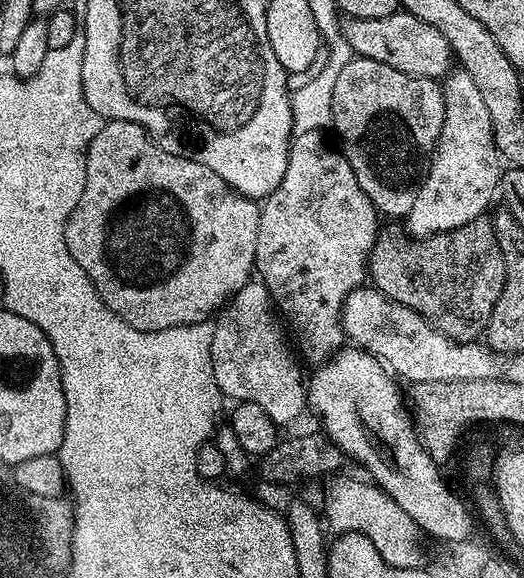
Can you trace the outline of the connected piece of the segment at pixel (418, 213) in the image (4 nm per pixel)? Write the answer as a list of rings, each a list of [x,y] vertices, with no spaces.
[[[457,68],[444,79],[441,91],[445,111],[437,149],[433,151],[433,163],[429,165],[421,190],[415,196],[415,205],[403,219],[403,224],[409,228],[408,233],[413,238],[430,238],[432,234],[445,234],[448,230],[474,222],[486,213],[485,209],[492,204],[493,198],[495,202],[501,185],[503,159],[495,144],[491,112],[487,112],[487,103],[484,102],[483,95],[479,93],[475,80],[471,80],[471,76],[467,76],[465,70]]]

